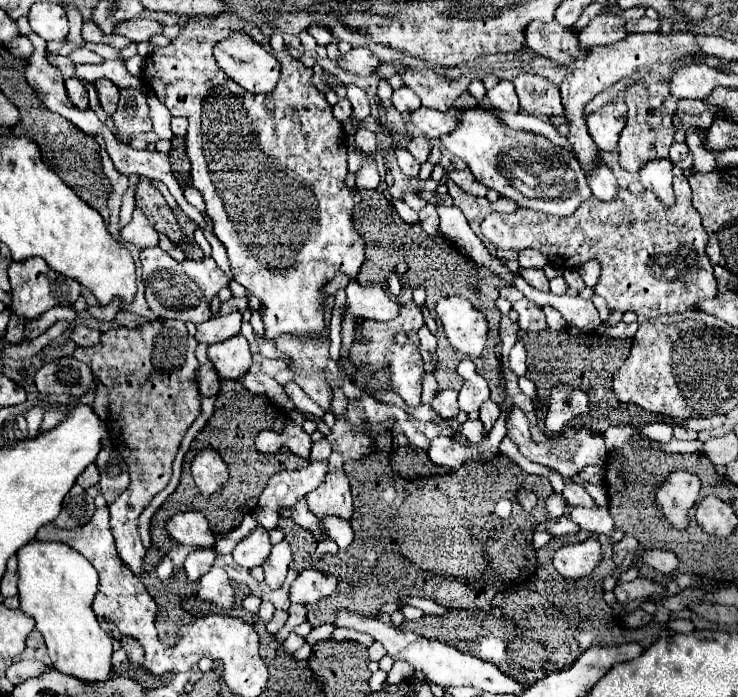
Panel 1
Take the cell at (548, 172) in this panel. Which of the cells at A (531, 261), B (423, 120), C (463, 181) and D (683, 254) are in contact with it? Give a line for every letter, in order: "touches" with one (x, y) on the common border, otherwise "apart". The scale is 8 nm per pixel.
A: apart
B: touches (455, 128)
C: touches (476, 179)
D: touches (553, 214)

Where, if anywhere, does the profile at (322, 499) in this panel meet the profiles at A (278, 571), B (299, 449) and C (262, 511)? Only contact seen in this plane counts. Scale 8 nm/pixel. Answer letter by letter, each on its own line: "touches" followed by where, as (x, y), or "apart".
A: apart
B: apart
C: touches (319, 485)

